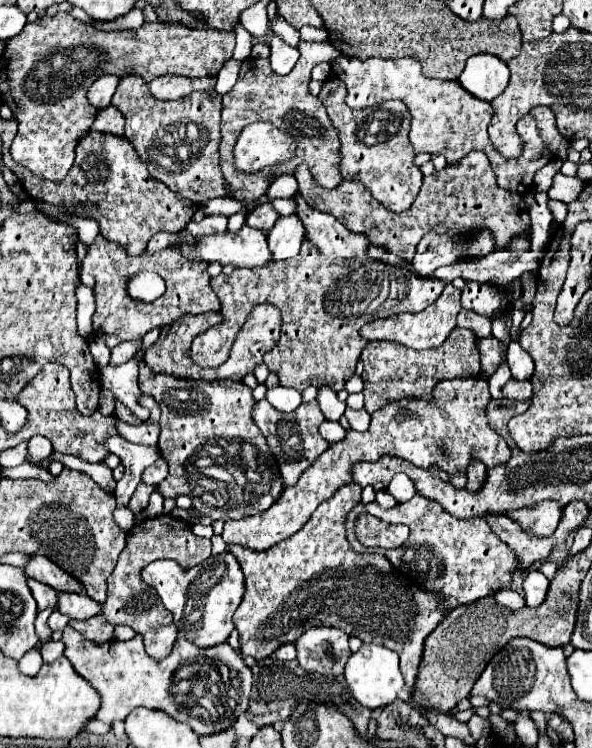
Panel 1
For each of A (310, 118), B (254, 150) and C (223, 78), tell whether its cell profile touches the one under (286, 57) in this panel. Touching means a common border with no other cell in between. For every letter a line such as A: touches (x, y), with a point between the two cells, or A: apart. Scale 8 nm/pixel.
A: touches (289, 71)
B: apart
C: apart

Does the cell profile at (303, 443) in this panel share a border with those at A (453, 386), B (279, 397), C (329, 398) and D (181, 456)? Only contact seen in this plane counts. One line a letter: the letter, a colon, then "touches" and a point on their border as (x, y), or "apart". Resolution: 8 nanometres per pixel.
A: touches (308, 468)
B: touches (279, 409)
C: touches (320, 408)
D: touches (267, 444)

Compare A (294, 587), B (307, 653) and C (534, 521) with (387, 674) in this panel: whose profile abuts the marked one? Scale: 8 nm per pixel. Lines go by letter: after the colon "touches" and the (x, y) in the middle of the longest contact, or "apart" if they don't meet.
A: touches (397, 656)
B: touches (345, 663)
C: apart

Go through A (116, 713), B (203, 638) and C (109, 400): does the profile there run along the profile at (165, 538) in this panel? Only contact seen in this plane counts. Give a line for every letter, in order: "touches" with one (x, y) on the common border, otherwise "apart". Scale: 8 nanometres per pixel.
A: touches (148, 654)
B: touches (157, 593)
C: apart

